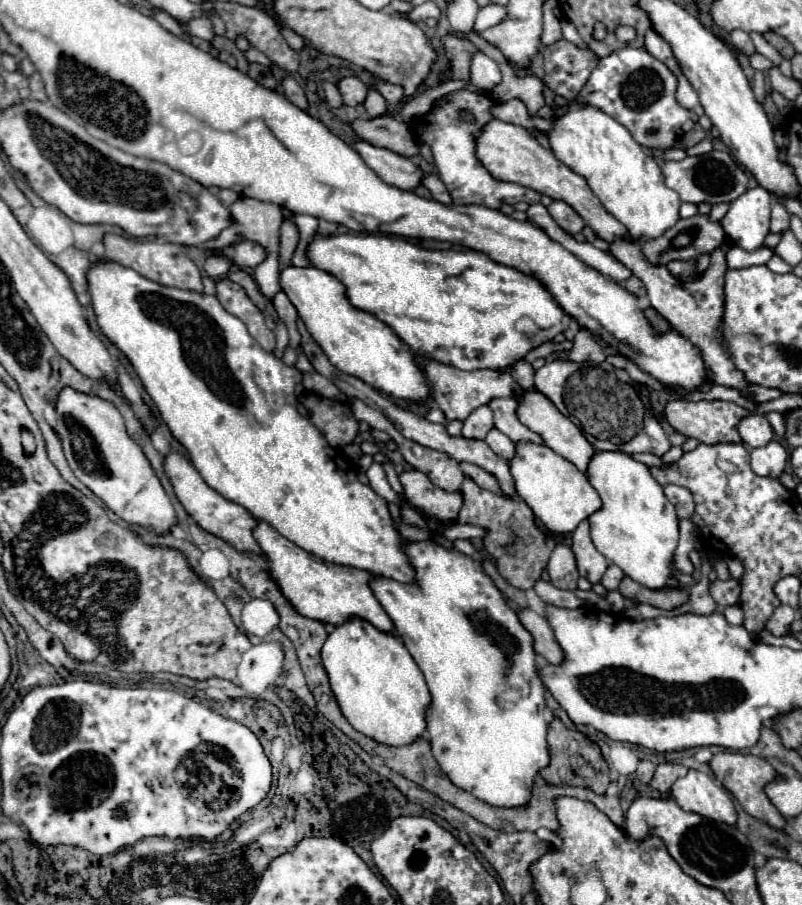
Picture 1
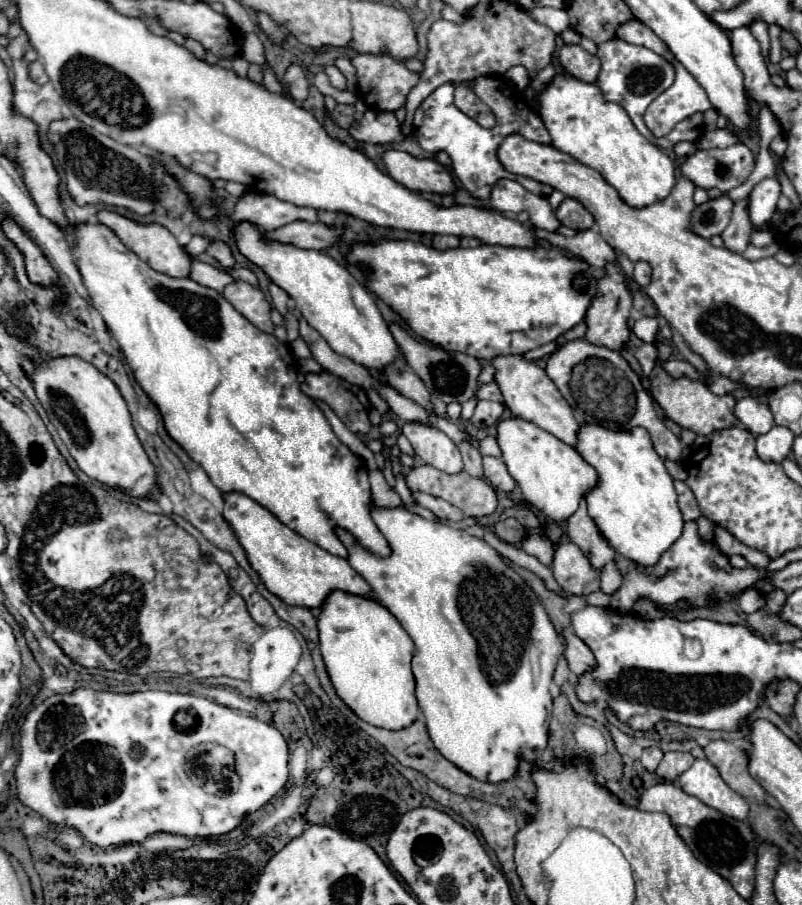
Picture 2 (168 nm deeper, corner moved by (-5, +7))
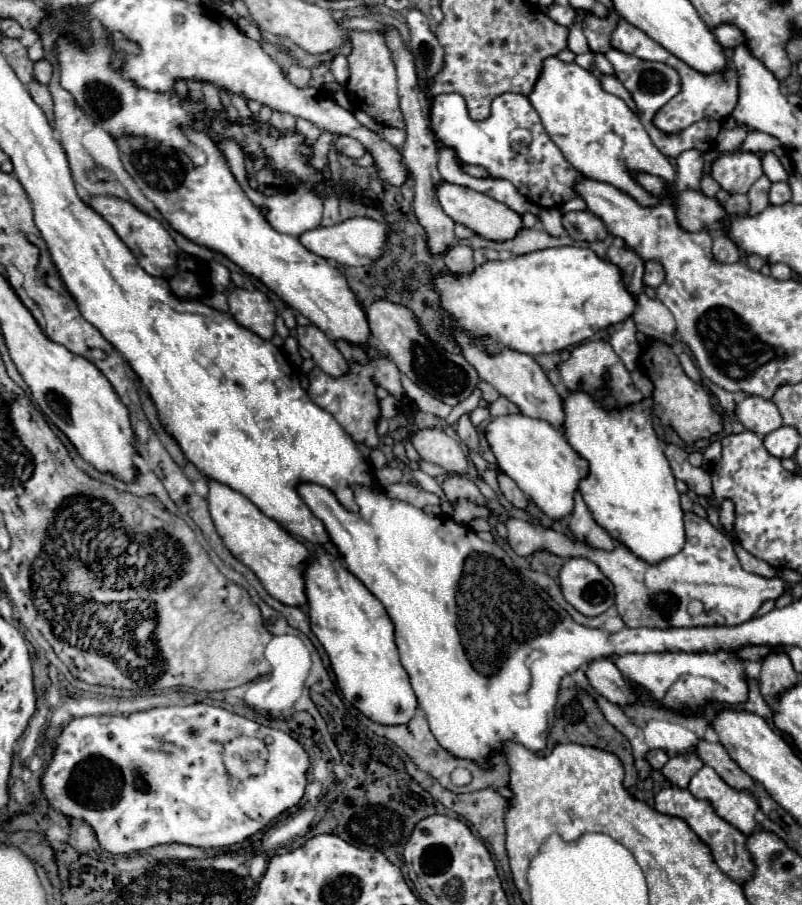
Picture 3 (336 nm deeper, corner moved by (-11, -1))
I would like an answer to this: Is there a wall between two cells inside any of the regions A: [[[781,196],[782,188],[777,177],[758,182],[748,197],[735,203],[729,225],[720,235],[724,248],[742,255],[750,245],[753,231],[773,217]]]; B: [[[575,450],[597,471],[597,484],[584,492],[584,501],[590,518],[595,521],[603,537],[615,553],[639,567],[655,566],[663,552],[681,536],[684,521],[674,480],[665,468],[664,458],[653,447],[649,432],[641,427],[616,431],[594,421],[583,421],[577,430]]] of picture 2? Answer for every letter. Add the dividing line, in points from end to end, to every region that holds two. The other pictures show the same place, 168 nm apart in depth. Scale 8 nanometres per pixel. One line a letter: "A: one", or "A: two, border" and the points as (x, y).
A: two, border (748, 196), (747, 210), (754, 229)
B: one

